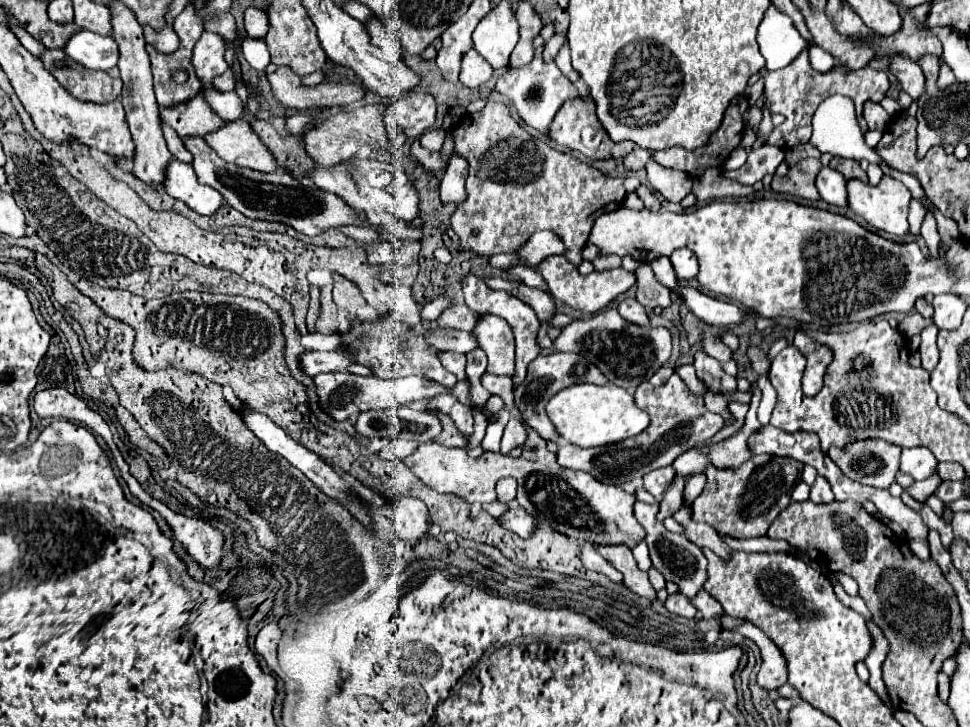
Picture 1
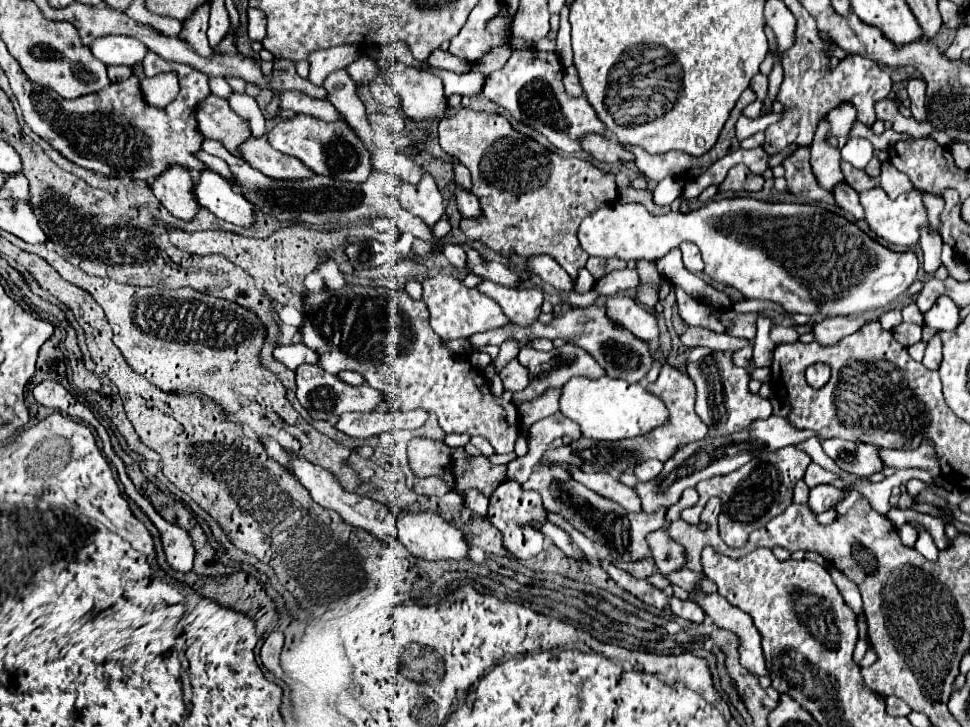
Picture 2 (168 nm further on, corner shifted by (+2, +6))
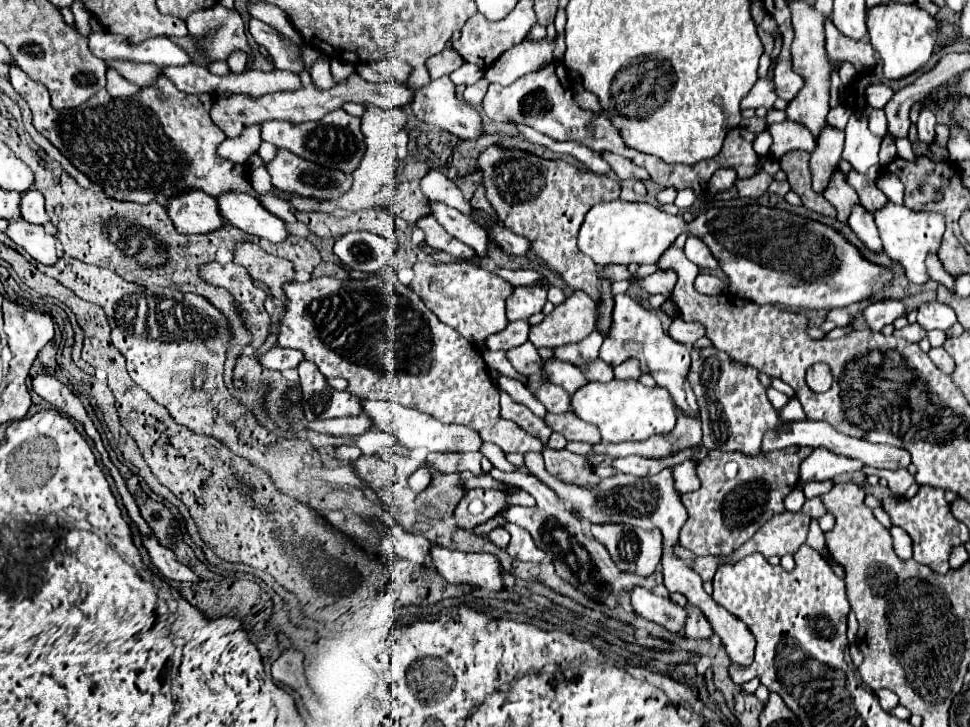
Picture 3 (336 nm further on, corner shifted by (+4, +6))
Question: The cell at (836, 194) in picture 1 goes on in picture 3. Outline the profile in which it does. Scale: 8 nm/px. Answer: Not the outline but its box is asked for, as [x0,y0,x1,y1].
[847,204,881,252]

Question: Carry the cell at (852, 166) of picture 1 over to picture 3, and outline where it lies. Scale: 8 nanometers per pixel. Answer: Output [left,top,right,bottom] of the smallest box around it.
[847,170,887,212]

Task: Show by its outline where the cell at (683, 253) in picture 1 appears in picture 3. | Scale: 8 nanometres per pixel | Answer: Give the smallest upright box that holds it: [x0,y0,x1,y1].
[685,238,717,268]

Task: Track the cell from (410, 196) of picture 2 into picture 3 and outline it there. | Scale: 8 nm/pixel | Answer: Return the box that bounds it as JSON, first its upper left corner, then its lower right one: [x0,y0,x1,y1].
[427,200,487,256]

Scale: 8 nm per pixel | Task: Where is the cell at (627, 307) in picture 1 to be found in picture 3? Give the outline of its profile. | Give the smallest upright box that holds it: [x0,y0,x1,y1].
[599,294,697,416]

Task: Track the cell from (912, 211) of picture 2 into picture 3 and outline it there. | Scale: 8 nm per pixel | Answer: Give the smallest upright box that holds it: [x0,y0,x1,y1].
[873,202,945,284]

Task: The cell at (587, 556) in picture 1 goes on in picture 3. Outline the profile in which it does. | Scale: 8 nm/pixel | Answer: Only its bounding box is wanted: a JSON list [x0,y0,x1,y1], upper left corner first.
[629,586,685,632]

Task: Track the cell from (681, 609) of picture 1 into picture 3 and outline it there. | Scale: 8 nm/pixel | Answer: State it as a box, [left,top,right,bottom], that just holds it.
[685,606,713,638]

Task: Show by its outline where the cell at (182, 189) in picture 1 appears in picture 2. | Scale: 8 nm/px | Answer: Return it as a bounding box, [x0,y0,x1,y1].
[195,170,257,228]

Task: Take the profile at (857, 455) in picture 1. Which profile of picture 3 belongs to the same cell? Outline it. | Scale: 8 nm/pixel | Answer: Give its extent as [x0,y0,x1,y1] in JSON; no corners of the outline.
[801,448,865,482]

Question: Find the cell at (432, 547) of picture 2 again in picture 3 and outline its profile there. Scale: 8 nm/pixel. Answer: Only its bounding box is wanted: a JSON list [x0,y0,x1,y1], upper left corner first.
[429,544,503,592]

